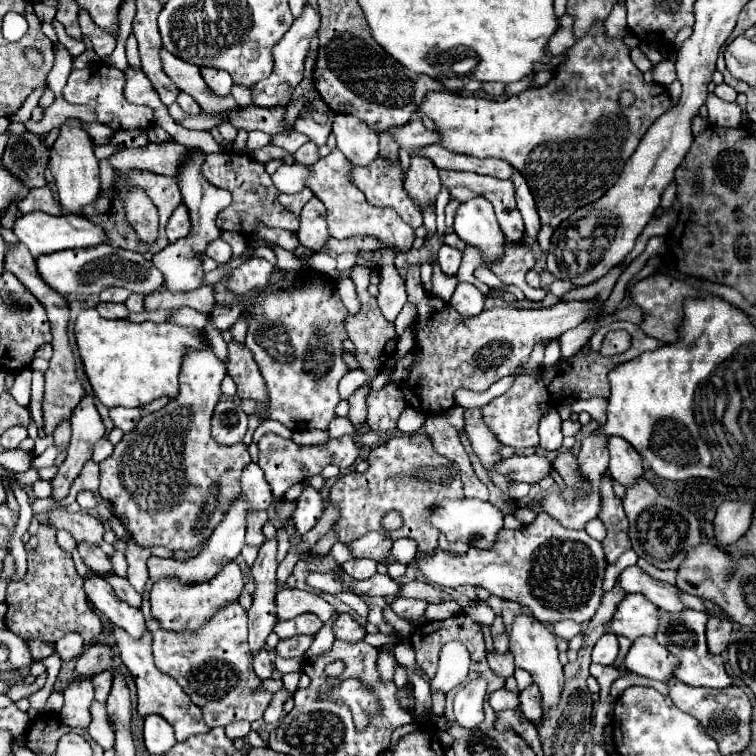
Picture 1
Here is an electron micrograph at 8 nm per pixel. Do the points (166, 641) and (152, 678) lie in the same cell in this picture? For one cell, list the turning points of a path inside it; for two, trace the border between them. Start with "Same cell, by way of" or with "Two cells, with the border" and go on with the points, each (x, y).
Two cells, with the border (152, 633), (152, 653), (155, 666), (161, 672), (174, 678), (183, 689), (183, 692), (189, 696), (191, 702), (199, 707)

